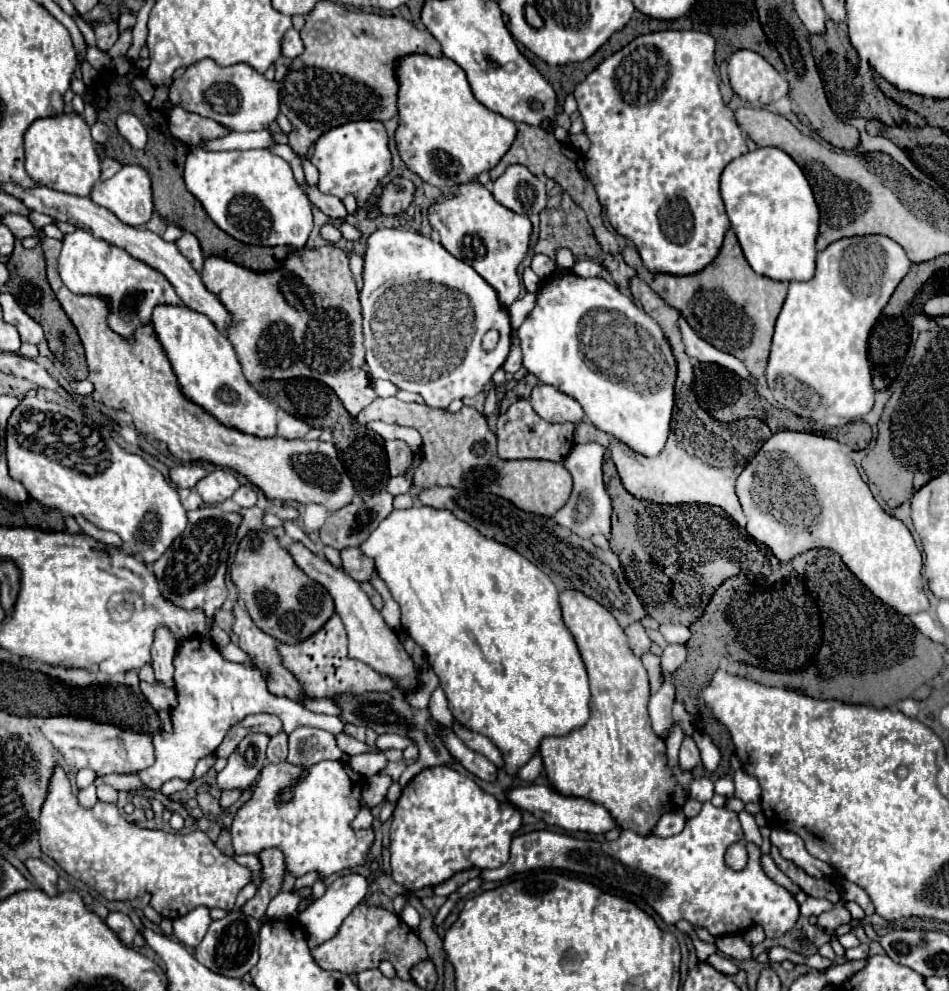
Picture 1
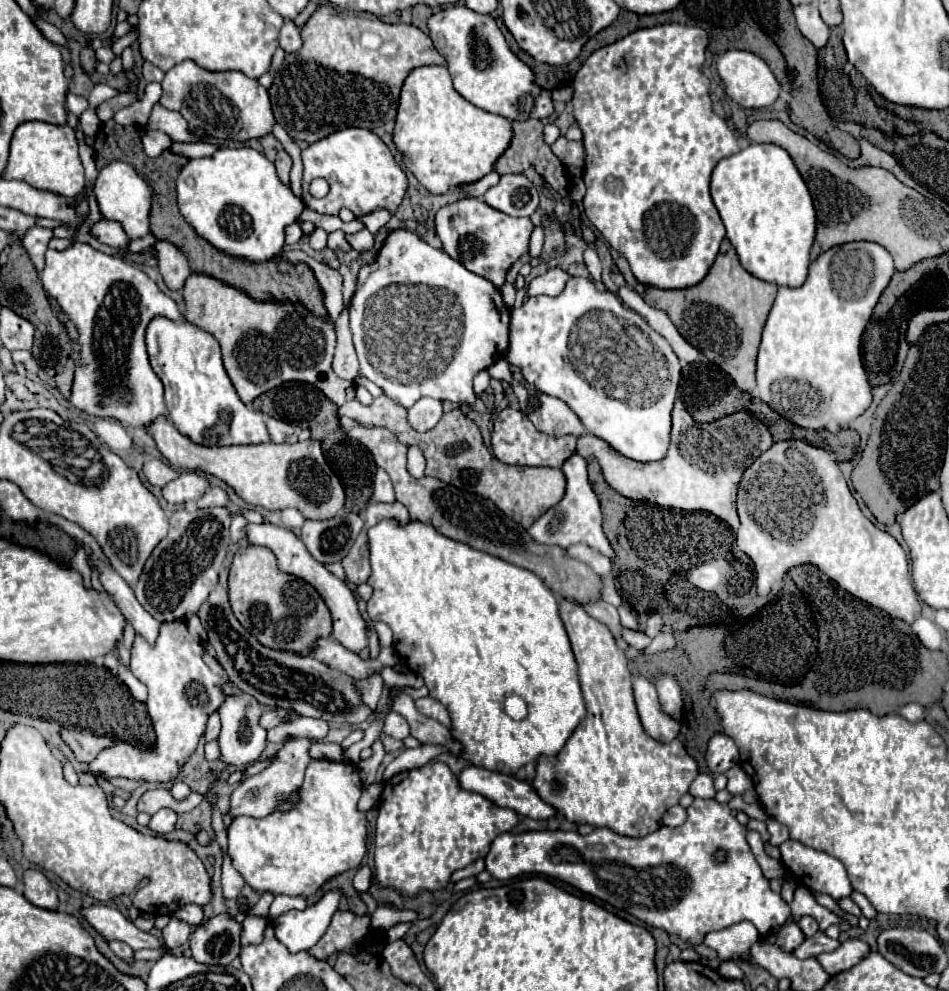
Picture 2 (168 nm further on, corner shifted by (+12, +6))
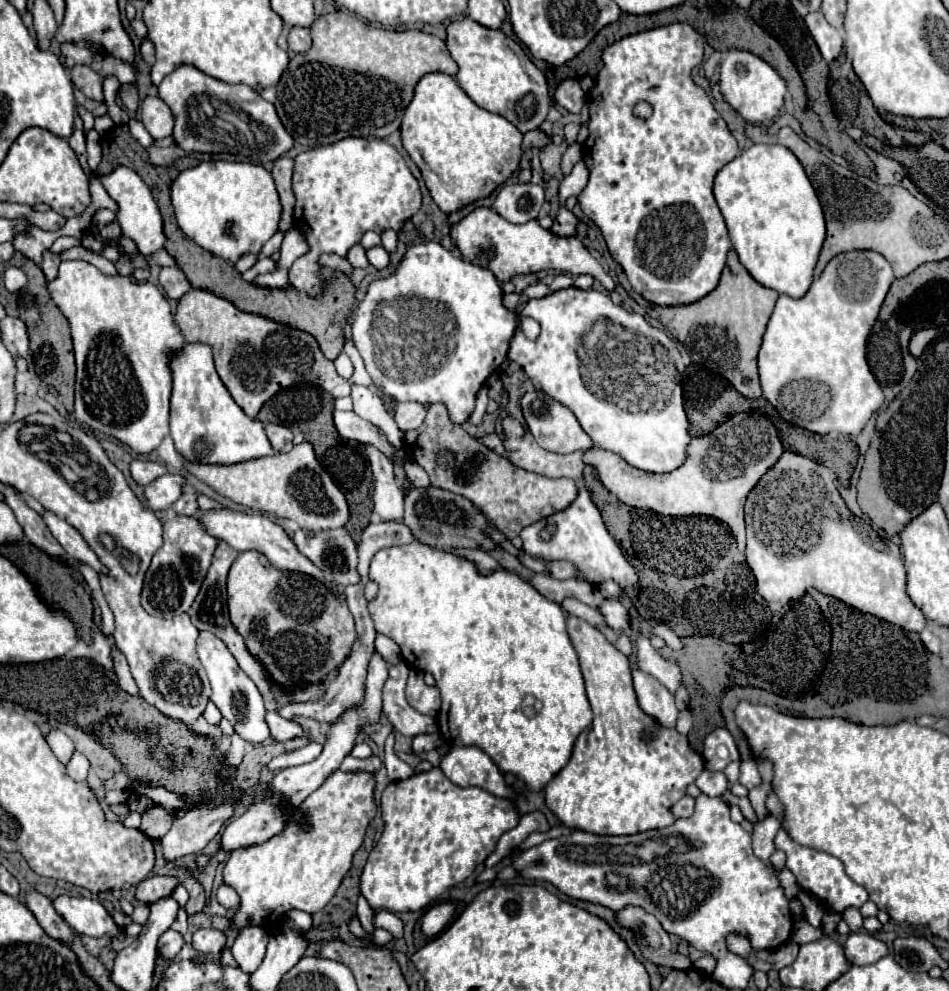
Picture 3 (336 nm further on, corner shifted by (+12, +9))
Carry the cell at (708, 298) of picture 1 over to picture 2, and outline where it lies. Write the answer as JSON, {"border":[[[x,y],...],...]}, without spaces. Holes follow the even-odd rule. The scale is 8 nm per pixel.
{"border":[[[728,239],[722,241],[720,253],[708,273],[708,277],[692,287],[680,291],[662,291],[662,289],[648,289],[640,285],[630,271],[628,261],[620,257],[616,261],[620,273],[624,275],[626,283],[650,305],[668,313],[670,321],[676,325],[678,333],[696,347],[706,359],[718,365],[724,373],[728,373],[740,391],[752,393],[756,387],[756,353],[760,345],[760,335],[766,323],[766,317],[772,309],[774,297],[778,287],[774,283],[766,283],[756,279],[746,269],[742,269],[738,255]]]}

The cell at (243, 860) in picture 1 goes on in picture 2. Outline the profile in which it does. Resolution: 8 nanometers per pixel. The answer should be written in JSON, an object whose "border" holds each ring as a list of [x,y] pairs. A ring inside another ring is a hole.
{"border":[[[246,917],[246,921],[242,923],[242,935],[240,935],[242,947],[262,943],[264,941],[264,929],[266,929],[266,919]]]}

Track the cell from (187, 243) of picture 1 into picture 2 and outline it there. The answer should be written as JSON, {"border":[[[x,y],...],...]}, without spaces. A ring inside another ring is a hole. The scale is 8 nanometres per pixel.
{"border":[[[156,241],[158,251],[158,271],[168,289],[178,291],[184,287],[184,281],[190,275],[188,261],[184,261],[184,253],[174,245],[164,245],[164,241]]]}

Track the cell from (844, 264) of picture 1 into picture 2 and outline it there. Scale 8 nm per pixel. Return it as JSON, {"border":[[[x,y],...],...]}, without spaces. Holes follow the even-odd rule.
{"border":[[[856,241],[832,247],[810,263],[810,275],[802,287],[780,287],[758,351],[756,377],[760,399],[778,415],[804,429],[828,427],[832,421],[844,427],[860,417],[872,403],[872,387],[862,365],[860,339],[894,271],[892,255],[882,245]]]}

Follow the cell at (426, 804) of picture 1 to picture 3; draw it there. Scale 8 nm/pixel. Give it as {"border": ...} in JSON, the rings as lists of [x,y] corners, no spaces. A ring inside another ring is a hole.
{"border":[[[432,768],[428,772],[420,772],[420,774],[414,774],[410,776],[408,780],[396,780],[396,782],[390,782],[386,786],[386,790],[382,792],[382,802],[380,802],[380,808],[382,808],[382,820],[384,820],[384,832],[382,832],[382,840],[376,844],[376,848],[370,852],[368,856],[368,862],[362,870],[362,876],[360,876],[360,892],[366,896],[368,904],[374,908],[374,910],[392,910],[392,912],[414,912],[414,910],[422,910],[426,908],[428,904],[432,904],[440,894],[444,894],[448,888],[460,884],[462,880],[466,880],[474,868],[478,864],[482,864],[496,848],[500,836],[508,830],[512,830],[520,816],[518,816],[518,810],[516,806],[506,800],[506,798],[496,798],[492,794],[488,794],[486,790],[482,788],[476,788],[476,786],[470,786],[470,788],[458,788],[456,784],[452,784],[448,778],[444,778],[444,772],[440,768]]]}

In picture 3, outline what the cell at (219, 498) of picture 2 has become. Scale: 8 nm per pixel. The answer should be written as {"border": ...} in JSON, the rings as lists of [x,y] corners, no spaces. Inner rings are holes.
{"border":[[[196,490],[184,492],[180,496],[180,500],[176,500],[176,504],[172,504],[172,512],[184,514],[184,516],[198,516],[198,512],[200,512],[198,496],[200,496],[200,492],[196,492]]]}

